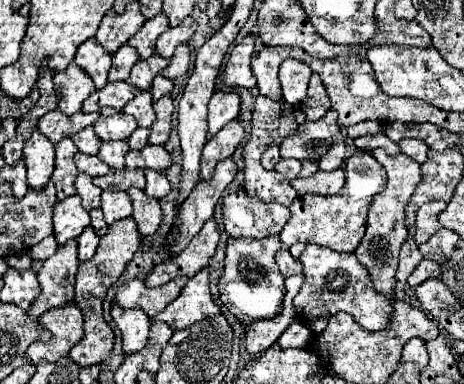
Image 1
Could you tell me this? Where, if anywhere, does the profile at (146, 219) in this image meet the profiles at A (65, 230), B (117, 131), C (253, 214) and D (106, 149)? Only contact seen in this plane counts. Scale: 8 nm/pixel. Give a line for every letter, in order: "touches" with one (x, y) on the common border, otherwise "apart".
A: apart
B: apart
C: apart
D: apart

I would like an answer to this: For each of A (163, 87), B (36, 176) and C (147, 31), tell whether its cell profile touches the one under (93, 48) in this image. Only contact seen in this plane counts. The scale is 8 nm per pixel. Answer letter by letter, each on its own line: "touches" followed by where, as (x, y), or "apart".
A: apart
B: apart
C: apart

